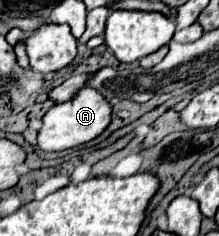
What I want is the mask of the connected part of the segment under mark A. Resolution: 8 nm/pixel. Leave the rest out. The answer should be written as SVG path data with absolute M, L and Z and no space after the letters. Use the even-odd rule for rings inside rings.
M83 87L77 95L65 103L53 105L41 119L41 129L37 133L37 145L43 151L63 151L81 143L95 139L111 121L111 105L95 89Z

